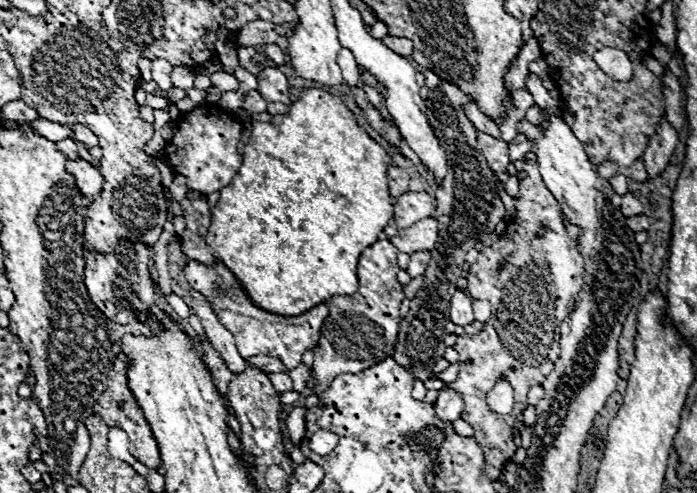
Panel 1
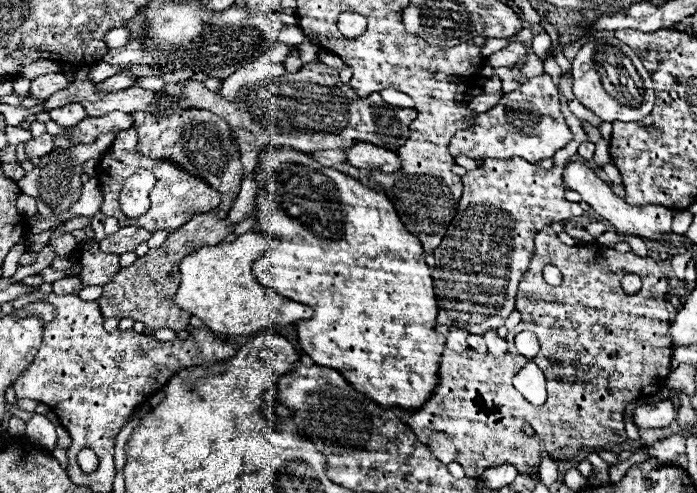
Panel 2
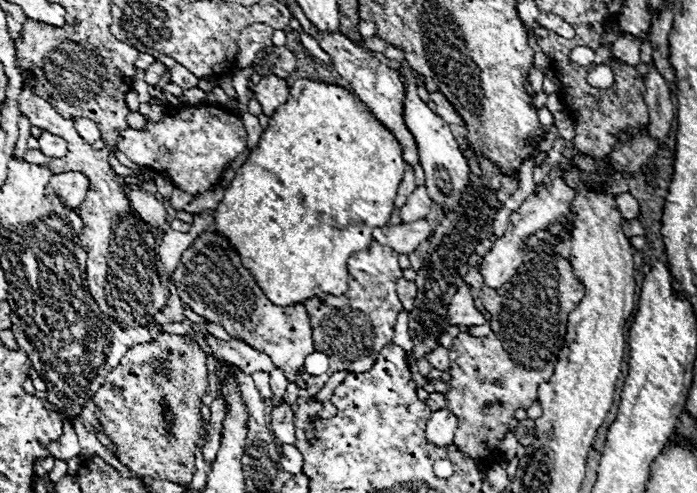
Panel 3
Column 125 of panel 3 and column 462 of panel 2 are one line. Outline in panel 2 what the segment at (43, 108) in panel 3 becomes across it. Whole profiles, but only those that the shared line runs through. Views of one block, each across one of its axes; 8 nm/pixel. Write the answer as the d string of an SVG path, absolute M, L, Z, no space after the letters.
M564 116L566 123L574 134L572 140L565 148L558 150L553 156L554 168L542 170L518 156L506 158L506 160L494 160L486 158L482 166L462 176L464 192L460 196L460 204L456 208L456 216L452 218L448 232L442 240L442 244L434 250L436 266L432 272L434 278L434 290L438 300L438 318L436 324L450 324L460 326L468 330L470 334L486 334L488 330L494 330L504 324L504 320L514 310L514 298L518 284L528 270L530 260L534 258L534 238L536 234L550 226L552 222L562 220L574 220L584 214L580 204L568 202L564 198L564 182L562 182L562 168L570 160L570 156L576 154L576 148L582 142L588 141L588 136L581 127L581 120L575 116Z

